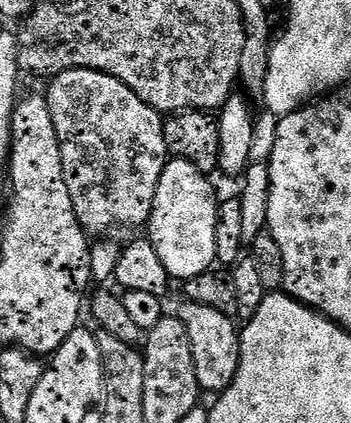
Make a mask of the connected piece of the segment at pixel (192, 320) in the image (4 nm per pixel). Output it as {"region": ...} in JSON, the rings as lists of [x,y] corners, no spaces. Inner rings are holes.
{"region":[[[181,301],[178,317],[186,324],[186,336],[190,336],[190,352],[194,356],[194,376],[201,391],[219,396],[228,389],[242,364],[242,334],[231,322],[229,315],[218,308],[200,303]]]}

